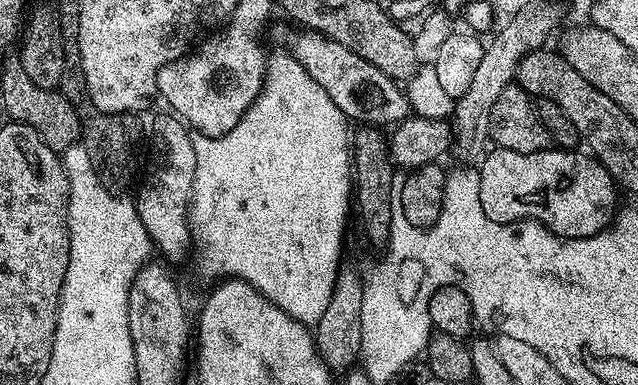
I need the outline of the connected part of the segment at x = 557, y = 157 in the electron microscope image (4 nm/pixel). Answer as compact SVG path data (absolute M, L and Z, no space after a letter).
M496 147L488 153L483 156L484 164L478 167L482 209L486 217L499 223L532 219L564 239L597 235L613 222L618 210L618 183L591 154L580 149L518 153L505 147Z

